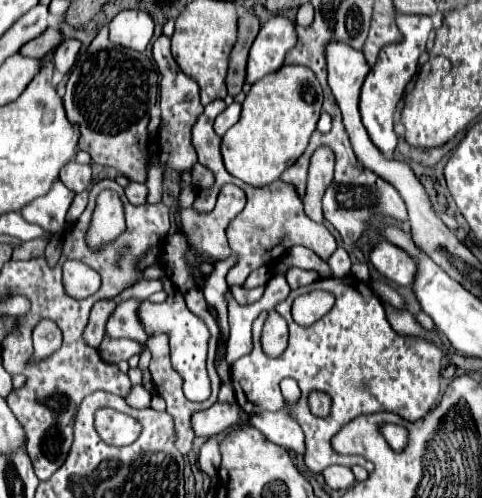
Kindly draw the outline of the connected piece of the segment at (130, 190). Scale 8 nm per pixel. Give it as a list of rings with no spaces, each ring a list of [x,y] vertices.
[[[131,182],[131,184],[125,188],[125,194],[127,194],[127,198],[129,198],[133,204],[145,204],[145,202],[147,202],[147,186],[145,186],[145,184]]]

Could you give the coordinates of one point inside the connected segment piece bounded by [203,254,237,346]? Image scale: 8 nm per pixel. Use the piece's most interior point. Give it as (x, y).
(215, 288)

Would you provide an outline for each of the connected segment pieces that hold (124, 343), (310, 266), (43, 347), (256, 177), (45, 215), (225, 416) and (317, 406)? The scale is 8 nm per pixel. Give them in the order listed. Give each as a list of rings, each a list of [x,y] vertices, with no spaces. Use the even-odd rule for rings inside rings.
[[[109,336],[103,338],[101,346],[99,346],[99,354],[105,362],[121,362],[121,360],[127,360],[131,358],[133,354],[139,354],[141,352],[141,346],[133,340],[109,340]]]
[[[293,246],[291,250],[287,250],[283,260],[277,264],[275,272],[285,272],[289,266],[297,266],[297,268],[305,268],[305,270],[317,270],[321,274],[321,278],[329,278],[327,262],[319,260],[311,250],[307,250],[303,246]]]
[[[41,320],[35,326],[35,330],[33,330],[33,346],[35,346],[33,360],[47,358],[49,354],[53,354],[61,346],[61,332],[55,326],[55,322]]]
[[[285,64],[255,82],[243,102],[241,120],[229,128],[221,142],[227,172],[251,186],[265,186],[277,180],[305,152],[321,114],[321,102],[321,86],[305,66]]]
[[[57,180],[47,196],[41,196],[31,204],[27,204],[25,208],[21,208],[21,216],[27,222],[39,224],[51,234],[61,232],[65,226],[65,214],[73,198],[75,198],[75,192],[71,192],[61,180]]]
[[[216,402],[211,408],[193,414],[193,430],[197,436],[213,436],[237,424],[242,409],[235,403]]]
[[[311,392],[309,394],[309,408],[315,416],[329,416],[331,400],[325,392]]]

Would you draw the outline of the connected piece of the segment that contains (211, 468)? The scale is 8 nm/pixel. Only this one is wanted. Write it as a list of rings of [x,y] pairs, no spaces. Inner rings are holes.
[[[209,438],[203,446],[201,446],[201,452],[199,452],[199,468],[209,474],[209,476],[215,476],[217,474],[217,468],[219,468],[219,462],[221,462],[221,454],[219,454],[219,442],[217,438]]]

